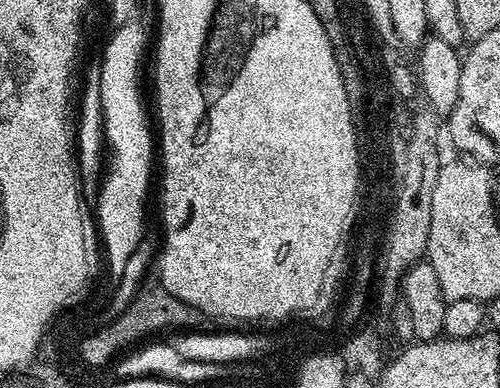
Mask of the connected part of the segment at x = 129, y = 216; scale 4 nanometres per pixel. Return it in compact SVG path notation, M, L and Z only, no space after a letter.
M127 23L116 25L98 63L99 89L103 116L104 143L107 149L107 163L97 195L101 200L103 230L107 236L108 249L104 253L107 268L113 277L120 278L125 265L145 237L145 198L151 178L155 136L149 126L147 112L141 100L139 70L145 54L133 56L133 32Z

